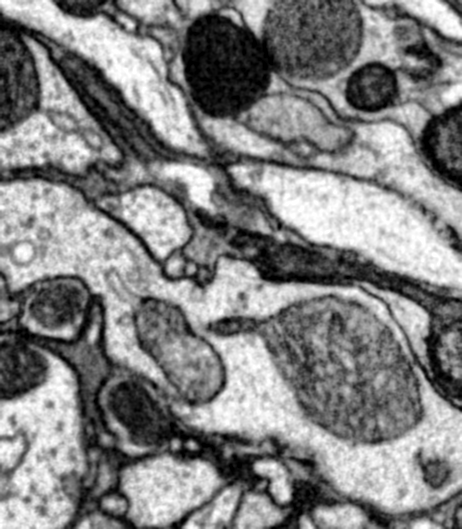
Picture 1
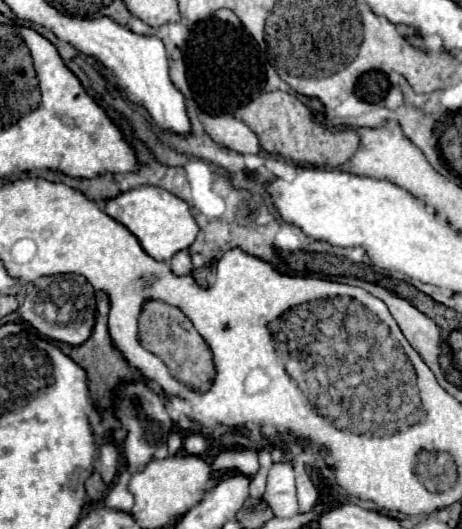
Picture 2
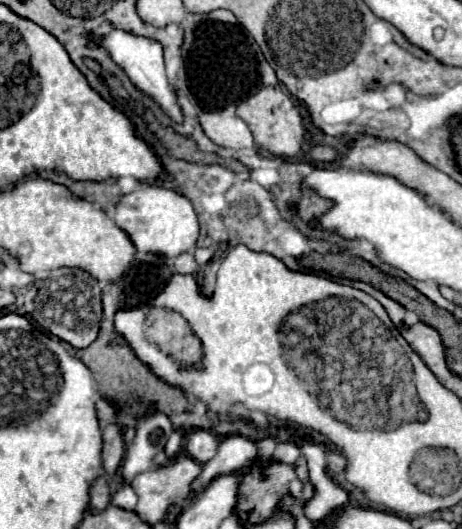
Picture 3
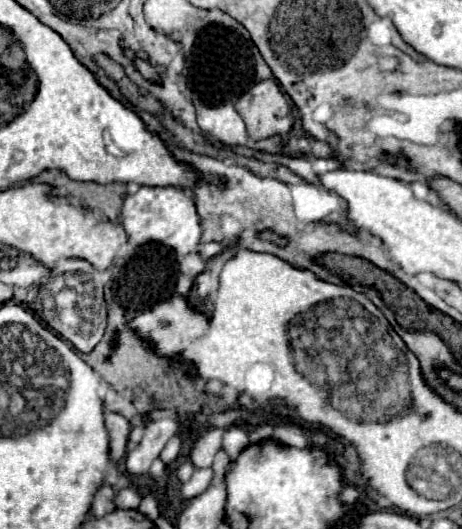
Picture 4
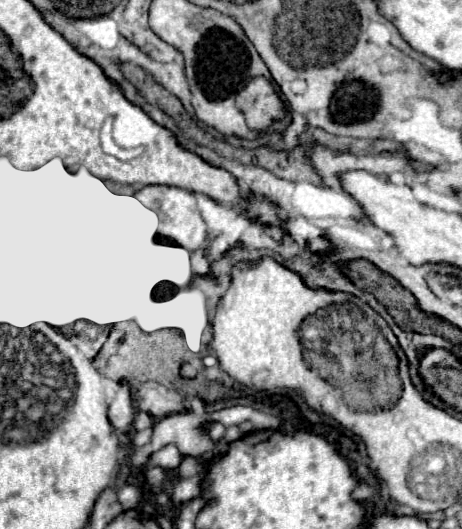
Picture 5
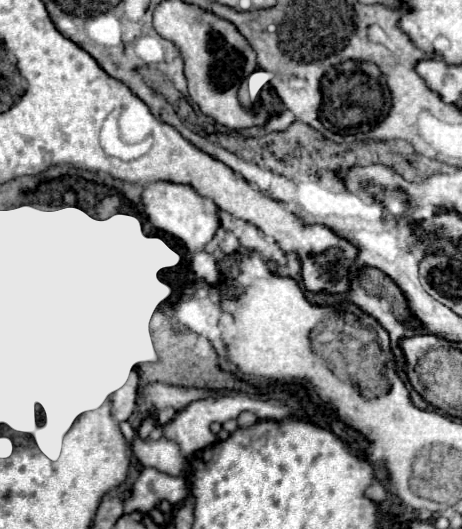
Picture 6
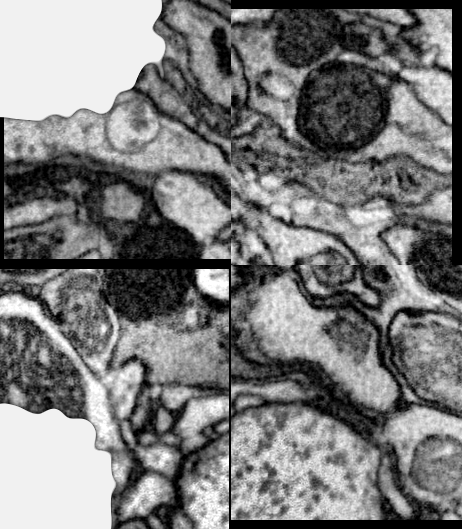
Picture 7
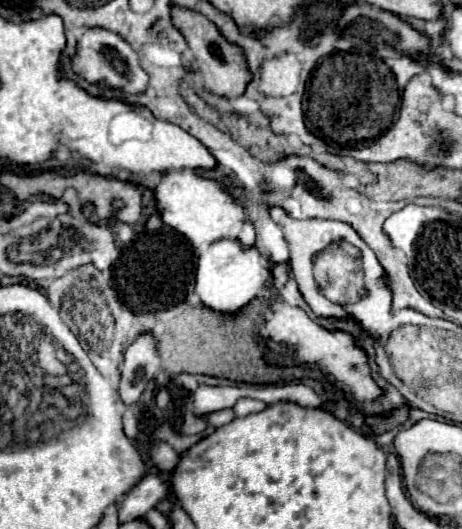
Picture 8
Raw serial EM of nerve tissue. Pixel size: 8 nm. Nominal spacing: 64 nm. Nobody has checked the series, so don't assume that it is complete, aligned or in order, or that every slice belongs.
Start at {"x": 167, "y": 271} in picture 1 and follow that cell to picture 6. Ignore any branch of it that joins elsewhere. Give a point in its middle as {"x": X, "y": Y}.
{"x": 205, "y": 266}

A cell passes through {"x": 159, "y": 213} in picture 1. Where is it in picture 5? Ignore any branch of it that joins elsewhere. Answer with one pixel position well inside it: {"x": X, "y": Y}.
{"x": 172, "y": 212}

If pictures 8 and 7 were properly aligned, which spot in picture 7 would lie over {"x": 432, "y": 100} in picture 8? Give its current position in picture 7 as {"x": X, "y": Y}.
{"x": 422, "y": 109}

